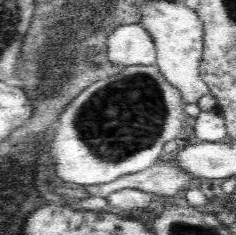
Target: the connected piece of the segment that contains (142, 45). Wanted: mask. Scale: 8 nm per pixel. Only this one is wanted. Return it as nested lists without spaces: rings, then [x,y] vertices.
[[[124,24],[118,26],[107,38],[107,60],[121,68],[127,66],[149,66],[156,64],[156,50],[153,37],[143,28],[143,24]]]

